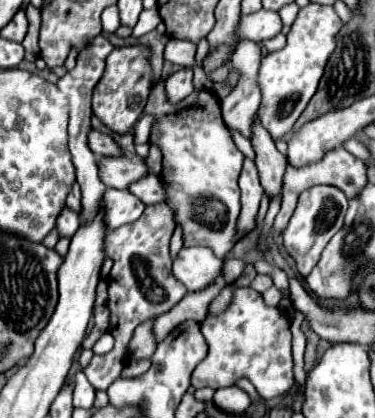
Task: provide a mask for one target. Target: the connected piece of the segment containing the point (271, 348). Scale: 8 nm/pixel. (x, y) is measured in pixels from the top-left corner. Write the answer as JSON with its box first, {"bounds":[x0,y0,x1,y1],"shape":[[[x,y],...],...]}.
{"bounds":[191,289,293,399],"shape":[[[237,289],[231,307],[221,315],[209,315],[201,323],[201,333],[205,333],[209,353],[195,367],[191,383],[199,387],[229,387],[239,377],[247,377],[257,393],[265,399],[287,393],[293,383],[293,357],[291,357],[291,331],[285,317],[277,307],[267,307],[263,297],[251,289]]]}

